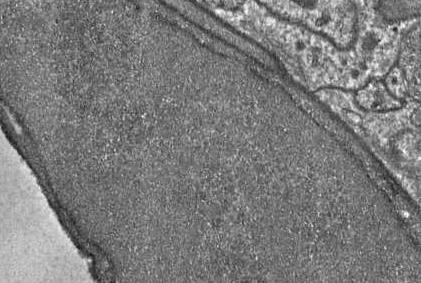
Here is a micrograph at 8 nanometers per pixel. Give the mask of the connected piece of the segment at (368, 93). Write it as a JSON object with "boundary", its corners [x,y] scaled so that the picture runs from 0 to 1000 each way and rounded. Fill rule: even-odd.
{"boundary":[[[881,283],[843,325],[846,364],[869,392],[922,392],[948,385],[960,353],[926,332],[910,283]]]}

